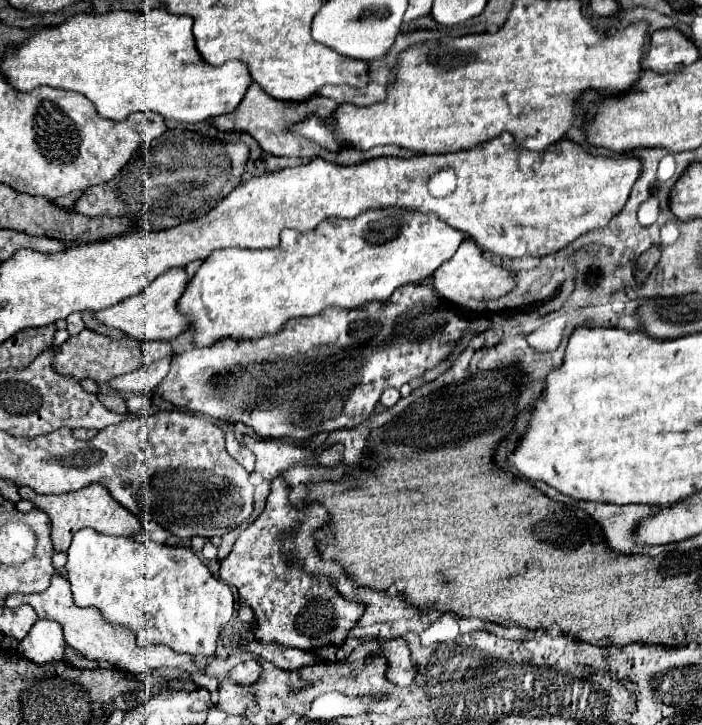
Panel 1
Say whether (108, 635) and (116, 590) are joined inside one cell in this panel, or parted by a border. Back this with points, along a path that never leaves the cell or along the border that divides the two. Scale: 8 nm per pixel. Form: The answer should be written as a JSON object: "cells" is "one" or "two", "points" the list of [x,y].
{"cells":"two","points":[[67,577],[70,582],[74,603],[77,606],[97,609],[108,625],[120,626],[122,629],[135,633],[136,643],[140,647],[162,645]]}

